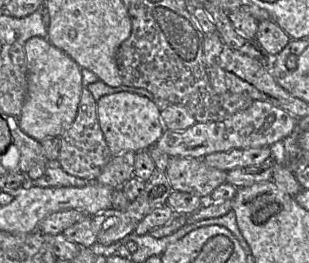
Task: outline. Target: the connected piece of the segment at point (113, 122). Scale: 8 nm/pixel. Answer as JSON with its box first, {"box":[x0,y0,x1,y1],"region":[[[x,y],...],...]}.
{"box":[97,91,165,156],"region":[[[122,91],[102,96],[97,101],[97,117],[112,156],[154,146],[165,130],[160,112],[152,100],[135,93]]]}

